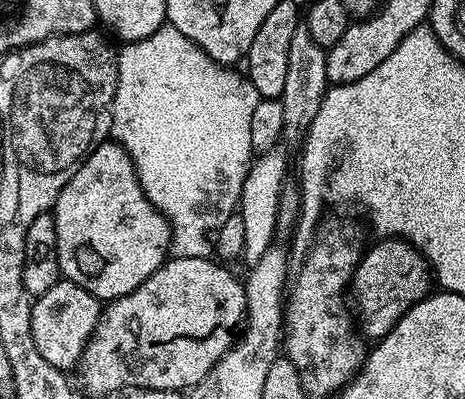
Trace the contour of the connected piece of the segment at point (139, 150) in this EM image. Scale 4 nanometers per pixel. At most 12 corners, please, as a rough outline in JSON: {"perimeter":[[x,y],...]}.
{"perimeter":[[165,25],[118,51],[111,138],[205,257],[228,217],[256,262],[284,163],[250,84]]}

